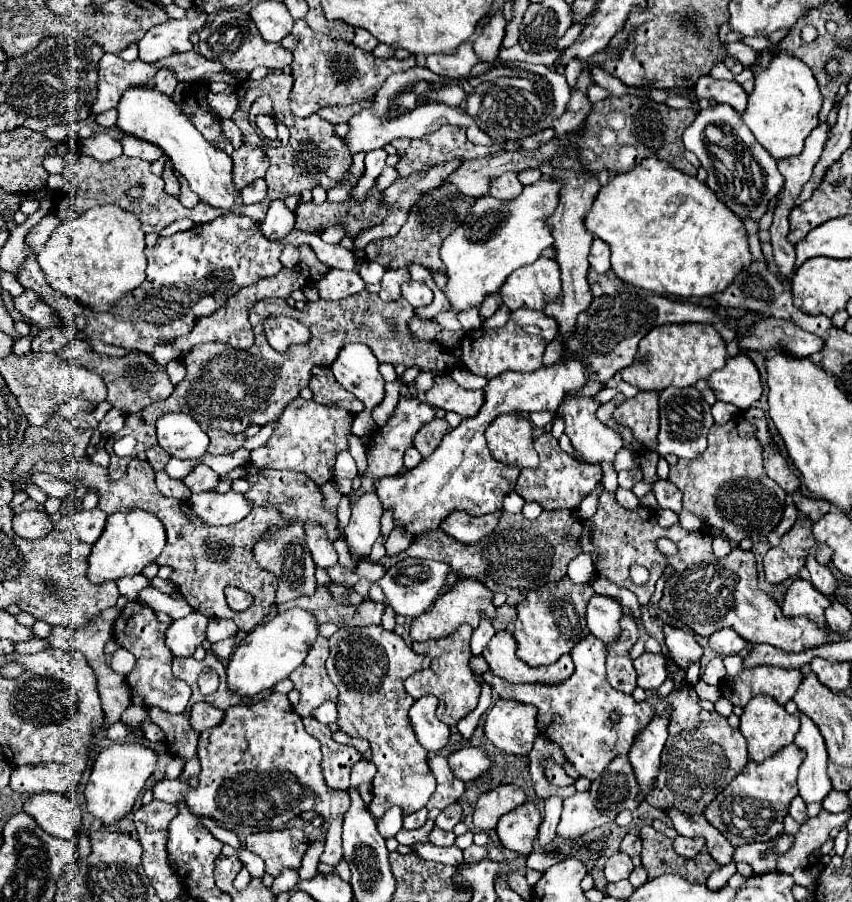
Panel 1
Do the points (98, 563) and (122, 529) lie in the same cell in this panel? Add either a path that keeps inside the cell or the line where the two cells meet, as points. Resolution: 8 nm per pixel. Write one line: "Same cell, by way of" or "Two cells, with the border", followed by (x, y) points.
Same cell, by way of (117, 549)

